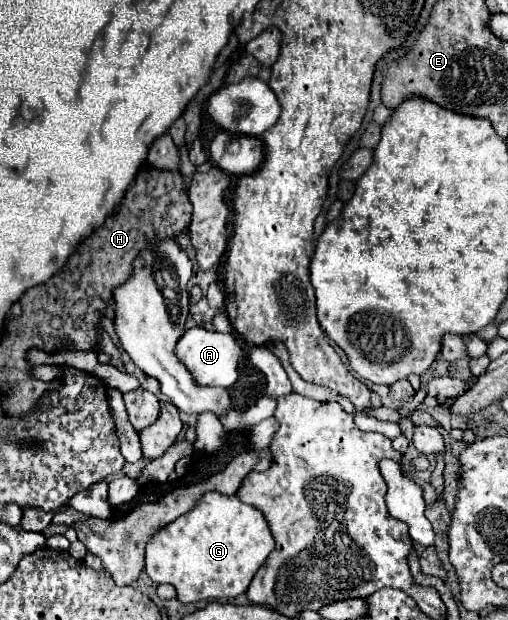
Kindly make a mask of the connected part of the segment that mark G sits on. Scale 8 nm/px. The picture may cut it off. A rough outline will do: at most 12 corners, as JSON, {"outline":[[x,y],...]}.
{"outline":[[206,493],[146,547],[182,603],[238,597],[276,545],[262,511]]}

